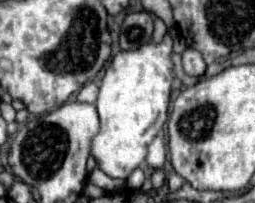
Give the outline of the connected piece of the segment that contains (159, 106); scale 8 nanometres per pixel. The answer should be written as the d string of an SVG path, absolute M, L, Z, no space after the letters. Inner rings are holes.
M148 42L136 50L118 52L106 68L96 100L100 132L92 140L92 156L96 158L98 168L110 178L126 180L132 170L142 166L150 142L166 124L174 80L172 54L170 42Z

